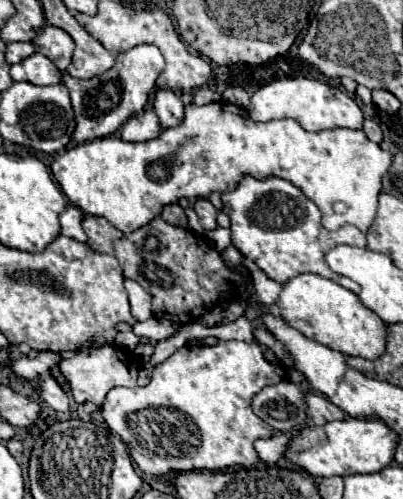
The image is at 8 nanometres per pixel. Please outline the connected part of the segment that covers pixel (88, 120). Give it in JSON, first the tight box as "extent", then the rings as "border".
{"extent":[63,44,165,142],"border":[[[141,44],[127,52],[121,52],[117,56],[115,66],[101,76],[79,80],[65,74],[63,84],[71,94],[71,106],[75,112],[75,132],[71,140],[87,142],[87,140],[115,134],[131,116],[143,112],[149,92],[155,88],[155,80],[163,68],[165,68],[165,60],[159,48],[151,44]]]}

